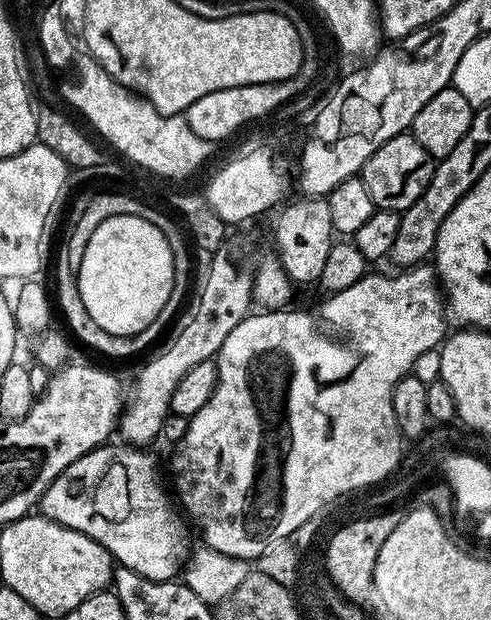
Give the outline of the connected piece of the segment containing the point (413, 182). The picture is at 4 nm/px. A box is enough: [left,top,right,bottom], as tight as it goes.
[360,133,436,212]

